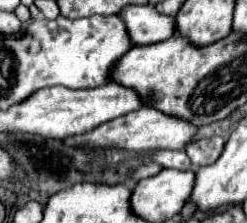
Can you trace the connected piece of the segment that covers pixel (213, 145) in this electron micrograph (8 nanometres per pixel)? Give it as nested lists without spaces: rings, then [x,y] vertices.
[[[212,137],[212,139],[200,139],[194,141],[186,147],[186,155],[190,157],[190,163],[194,169],[204,167],[214,163],[224,149],[224,139],[222,137]]]

